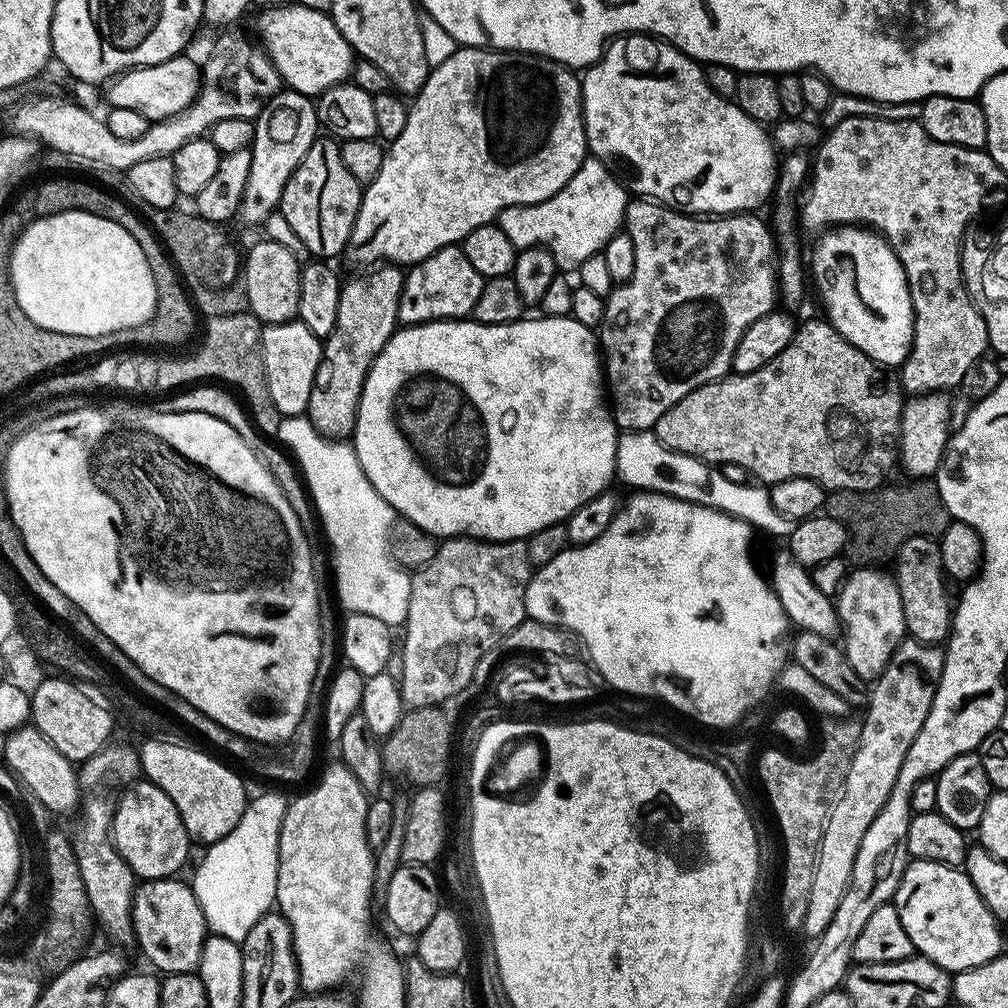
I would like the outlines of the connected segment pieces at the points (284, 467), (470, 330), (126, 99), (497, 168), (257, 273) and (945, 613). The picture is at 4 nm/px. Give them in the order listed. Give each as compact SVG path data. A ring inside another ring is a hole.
M216 386L213 388L216 389L213 392L206 393L204 400L200 400L198 393L192 392L196 390L184 390L179 394L169 395L167 397L167 400L169 399L167 407L181 412L205 412L211 416L217 415L220 419L227 420L236 433L246 442L246 446L250 446L255 450L257 458L264 463L266 470L270 470L274 482L278 482L278 490L282 490L286 502L290 502L290 510L296 515L296 521L299 522L300 528L304 531L305 536L308 537L315 559L320 561L326 559L327 556L329 559L330 541L322 531L320 518L316 515L315 507L310 499L310 493L302 479L301 473L298 471L297 465L294 463L293 457L279 443L273 442L263 432L259 431L255 423L246 415L243 407L240 407L240 409L235 408L232 404L227 404L227 394L229 395L229 393L223 387Z
M545 316L540 320L521 318L511 324L480 324L473 318L432 320L429 324L410 324L392 333L382 346L366 374L356 411L356 429L350 443L368 481L382 494L393 513L414 522L437 538L467 536L477 540L527 541L546 526L563 524L590 498L609 487L616 476L616 441L618 429L606 403L606 373L602 367L602 349L593 329L571 316Z
M181 54L166 62L147 64L145 68L129 68L128 71L113 76L103 89L105 98L109 100L107 103L114 108L138 110L138 114L142 114L150 122L167 120L178 114L191 104L198 88L197 77L188 76L186 57L187 55Z
M457 47L446 62L435 65L429 71L426 82L411 101L406 126L398 138L387 145L382 162L382 170L372 180L367 181L360 198L360 209L348 239L346 256L349 256L356 266L372 266L377 262L391 262L397 266L411 266L419 260L424 260L440 248L448 244L459 245L478 226L491 224L499 217L503 208L518 208L521 204L537 204L546 202L546 198L554 198L570 178L582 166L589 155L588 139L584 129L584 104L580 101L581 77L571 68L565 68L556 60L548 60L545 56L533 56L531 52L501 52L487 48Z
M260 240L249 250L248 256L246 252L242 260L242 284L244 280L244 296L248 299L246 308L260 319L261 325L284 324L297 319L301 267L295 254L276 240Z
M911 536L896 553L894 560L895 563L900 563L897 568L894 568L894 575L896 584L900 587L900 593L902 594L902 610L904 611L904 626L907 635L911 639L917 640L919 644L943 645L952 630L954 608L951 603L948 605L949 581L946 579L939 543L931 536Z

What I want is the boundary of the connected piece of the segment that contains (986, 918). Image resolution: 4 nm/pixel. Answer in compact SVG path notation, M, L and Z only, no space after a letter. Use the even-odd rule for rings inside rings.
M913 859L902 874L894 903L913 949L950 974L977 968L1001 955L1001 925L960 868Z

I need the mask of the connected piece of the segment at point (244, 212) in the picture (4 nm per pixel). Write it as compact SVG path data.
M285 87L265 102L254 121L250 174L246 178L246 190L240 202L239 219L244 219L248 224L260 224L271 212L279 209L286 182L316 139L318 121L313 97L303 96L301 92Z

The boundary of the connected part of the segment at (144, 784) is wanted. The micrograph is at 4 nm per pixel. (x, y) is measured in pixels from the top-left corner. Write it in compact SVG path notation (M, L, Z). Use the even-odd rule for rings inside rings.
M147 778L137 779L128 785L116 802L116 813L112 816L112 827L110 829L110 843L115 846L116 853L123 858L126 866L132 871L133 877L145 880L166 880L177 875L176 872L188 860L188 844L190 837L174 802Z

